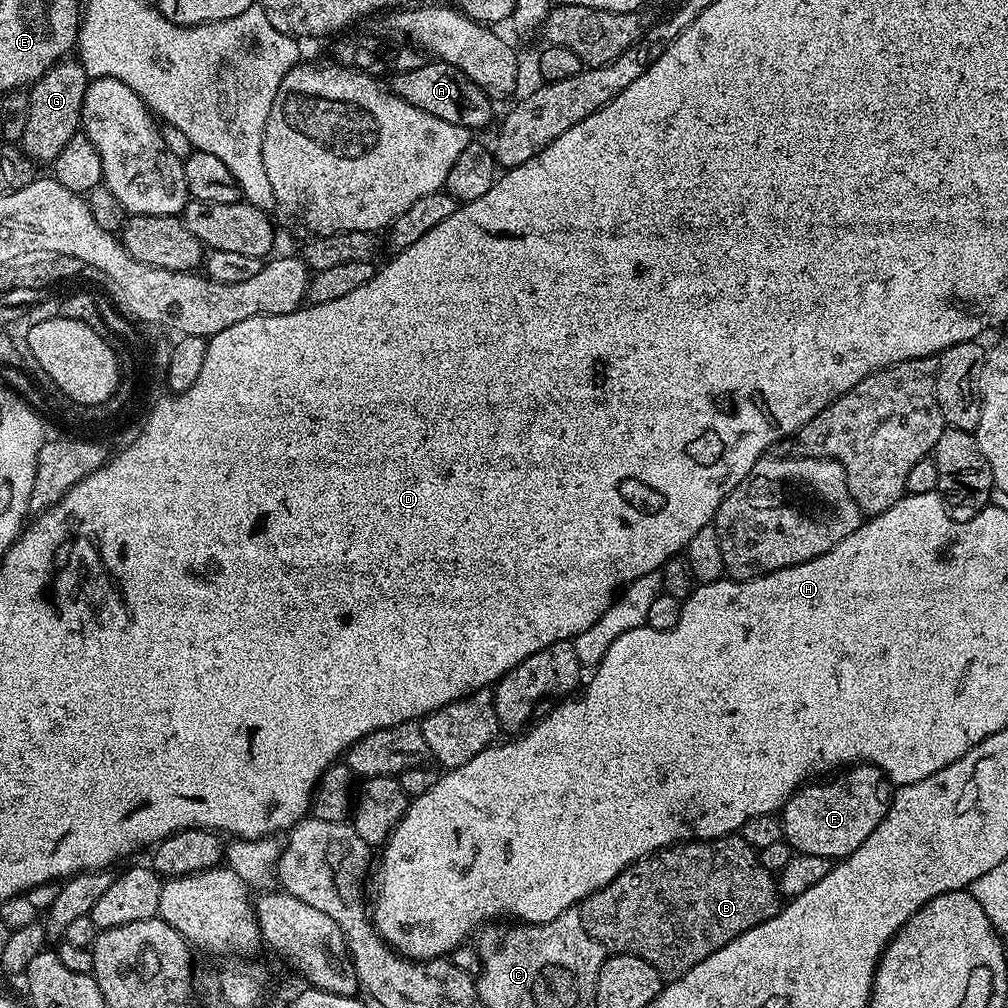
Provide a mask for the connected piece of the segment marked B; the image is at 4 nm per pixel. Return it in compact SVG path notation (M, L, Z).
M729 834L720 836L716 840L690 840L673 844L670 848L661 848L658 852L652 852L650 855L644 856L638 862L631 864L626 870L622 870L609 884L602 886L594 894L586 897L579 905L578 911L582 918L582 926L586 926L588 933L609 953L619 954L625 952L631 956L642 958L659 970L661 977L676 980L682 974L694 970L694 966L698 966L698 962L710 958L710 954L714 954L714 950L722 950L722 946L734 942L734 938L738 938L746 930L769 920L780 911L781 907L782 897L777 877L768 872L766 866L762 866L757 849L750 847L738 834Z

